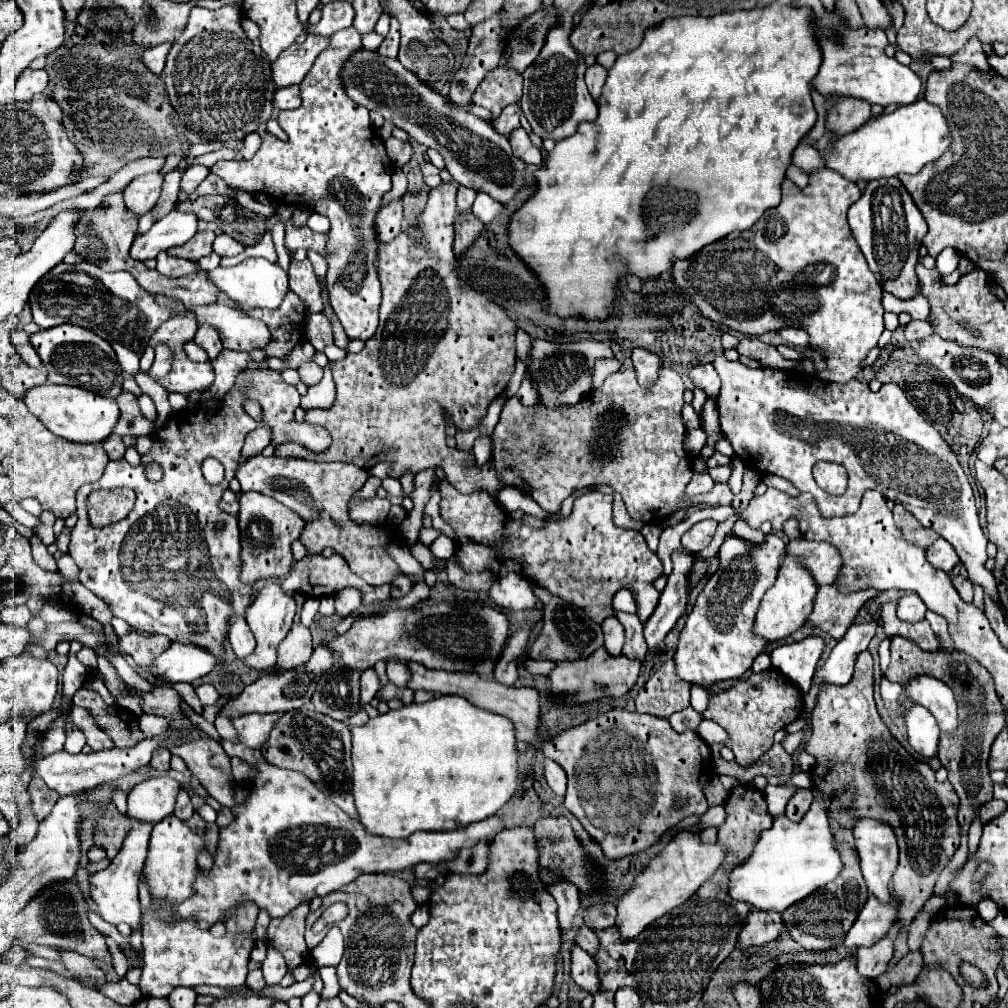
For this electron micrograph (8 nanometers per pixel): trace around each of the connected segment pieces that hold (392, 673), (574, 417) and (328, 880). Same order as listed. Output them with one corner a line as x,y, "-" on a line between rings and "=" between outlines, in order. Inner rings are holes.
390,659
388,665
386,665
386,673
388,673
390,683
394,683
396,687
406,687
406,685
408,685
410,671
408,671
408,667
406,667
402,661
=
662,367
654,387
640,387
634,369
624,369
610,375
598,389
594,389
586,399
572,407
558,407
556,411
546,411
544,407
524,407
516,397
504,403
500,421
492,433
492,455
490,463
500,475
506,487
518,487
530,491
530,495
548,513
558,513
562,501
570,497
572,491
592,485
612,485
624,497
630,519
642,523
662,523
672,511
678,509
678,499
690,481
690,455
684,453
682,443
686,437
686,425
682,421
684,407
684,381
670,369
-
546,441
550,451
542,459
532,453
536,443
=
222,741
222,747
228,757
240,757
242,761
256,767
258,777
252,783
252,793
248,801
234,809
234,817
236,817
234,823
228,825
226,829
220,829
220,843
214,855
212,871
210,873
200,871
194,883
196,893
178,907
178,915
196,917
198,925
204,929
212,927
216,921
222,921
226,911
234,907
236,903
242,903
244,899
254,901
260,909
268,909
270,917
284,917
294,907
298,907
302,901
314,899
316,895
324,897
330,891
340,889
344,883
354,881
362,873
394,873
406,867
414,867
418,863
432,863
432,865
448,863
456,859
456,855
462,849
474,847
480,839
492,839
496,833
506,829
504,821
494,815
490,819
484,819
484,821
478,821
478,823
454,829
454,831
442,831
442,833
416,831
408,839
378,837
378,835
364,831
360,823
350,819
322,791
316,791
312,781
306,779
304,775
270,765
262,757
260,751
244,747
242,743
234,745
234,743

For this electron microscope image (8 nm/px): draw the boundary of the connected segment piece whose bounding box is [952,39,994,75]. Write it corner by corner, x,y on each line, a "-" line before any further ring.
970,39
968,45
964,45
956,55
952,55
952,61
954,63
968,63
972,67
978,67
980,71
988,71
988,75
994,73
994,69
988,65
984,47
978,39

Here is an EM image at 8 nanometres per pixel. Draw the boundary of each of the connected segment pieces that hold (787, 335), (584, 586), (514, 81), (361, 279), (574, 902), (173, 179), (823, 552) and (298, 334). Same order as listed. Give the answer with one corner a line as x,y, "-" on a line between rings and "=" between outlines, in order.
784,327
778,331
778,335
784,339
786,345
792,345
792,347
802,347
802,345
808,345
808,335
804,329
798,329
798,327
=
442,481
440,493
440,513
452,523
460,539
460,561
466,569
478,571
488,567
496,575
514,571
526,579
530,577
552,595
584,609
596,623
613,616
610,601
620,589
632,589
636,593
636,615
642,623
646,623
656,609
660,591
656,591
652,583
662,575
662,561
648,549
640,531
620,529
614,525
612,495
582,495
574,501
574,509
568,519
548,521
544,529
536,531
514,521
494,499
490,499
490,495
482,491
464,495
448,481
=
498,67
490,71
484,81
478,85
476,93
472,95
472,103
486,107
492,113
490,123
498,119
500,111
508,105
518,101
522,95
522,75
516,71
508,71
504,67
=
354,27
334,33
330,47
320,53
300,83
302,105
294,111
280,111
278,115
288,143
262,133
262,149
250,161
218,161
212,173
232,187
248,193
264,193
278,203
298,205
300,201
330,219
332,227
326,243
330,305
350,339
368,341
378,327
380,307
376,259
382,241
378,239
374,221
380,211
380,199
392,187
390,177
394,167
384,143
374,135
368,109
348,99
340,79
344,63
360,49
362,41
=
556,883
556,885
548,887
548,893
558,903
558,921
560,921
560,927
564,929
566,935
570,935
570,931
574,929
574,919
582,911
578,889
572,883
=
174,169
164,177
164,185
162,185
162,195
156,203
156,219
160,219
164,213
174,209
174,203
178,201
178,191
180,191
180,179
182,179
182,169
=
790,541
786,553
800,555
818,585
834,583
842,567
840,551
826,541
=
288,293
284,297
284,303
274,311
254,309
248,311
248,315
262,319
270,327
272,341
264,347
266,355
270,357
284,357
296,343
302,341
304,305
294,293

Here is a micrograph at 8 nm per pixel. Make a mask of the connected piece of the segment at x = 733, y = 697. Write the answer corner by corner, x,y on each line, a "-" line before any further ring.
770,667
762,673
752,673
732,689
710,697
710,707
704,711
704,717
716,721
730,733
728,747
736,755
736,763
750,767
774,745
774,733
796,721
802,715
802,709
802,691
782,671

